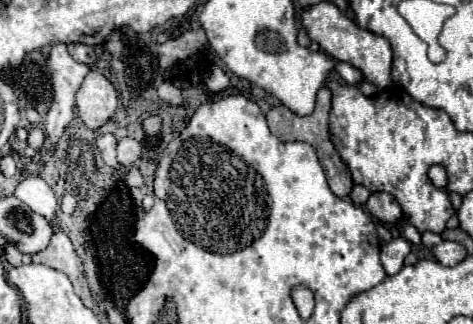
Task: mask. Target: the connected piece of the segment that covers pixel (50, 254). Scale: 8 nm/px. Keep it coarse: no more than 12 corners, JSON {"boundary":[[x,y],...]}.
{"boundary":[[58,225],[50,245],[34,263],[68,275],[86,307],[94,307],[82,261]]}

